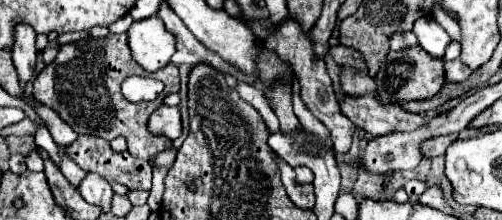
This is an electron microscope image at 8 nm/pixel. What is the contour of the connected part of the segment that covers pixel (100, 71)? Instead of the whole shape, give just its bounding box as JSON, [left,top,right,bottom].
[33,34,179,160]

